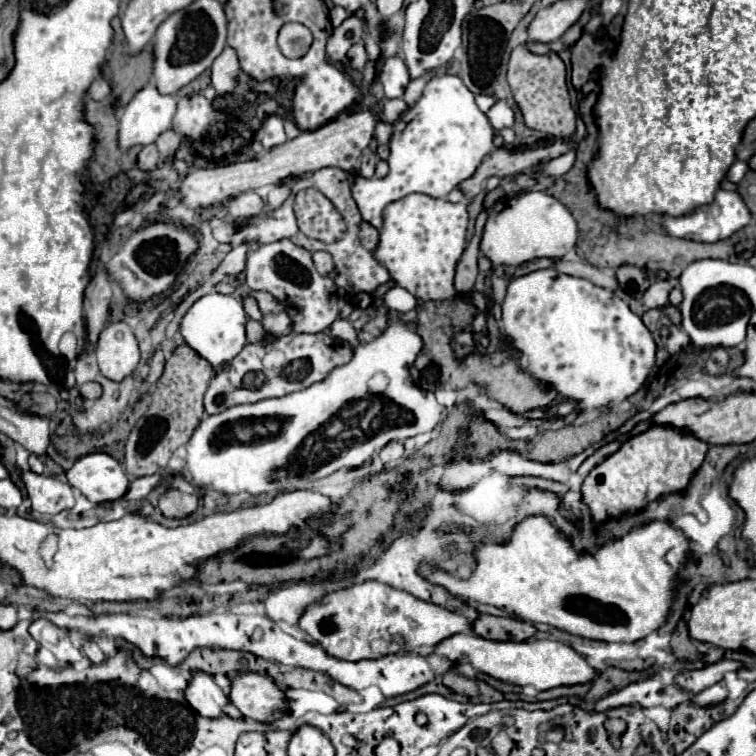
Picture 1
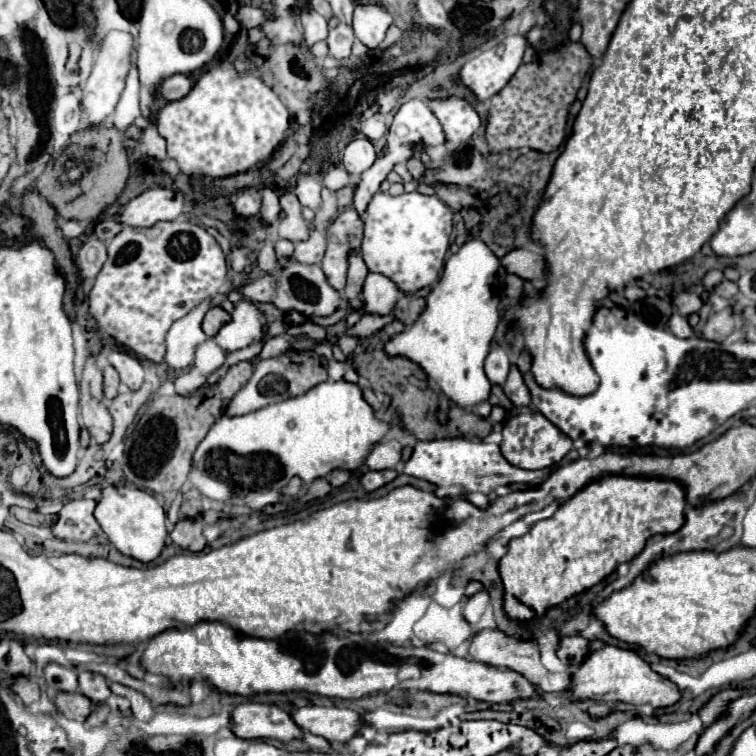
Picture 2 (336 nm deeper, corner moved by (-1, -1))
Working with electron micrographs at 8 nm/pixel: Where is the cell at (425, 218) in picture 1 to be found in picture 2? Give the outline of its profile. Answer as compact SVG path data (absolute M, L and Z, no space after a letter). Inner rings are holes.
M414 191L392 197L388 193L376 193L362 219L362 259L372 273L386 275L404 293L414 293L440 279L444 255L450 247L450 233L454 229L454 211L436 195Z

